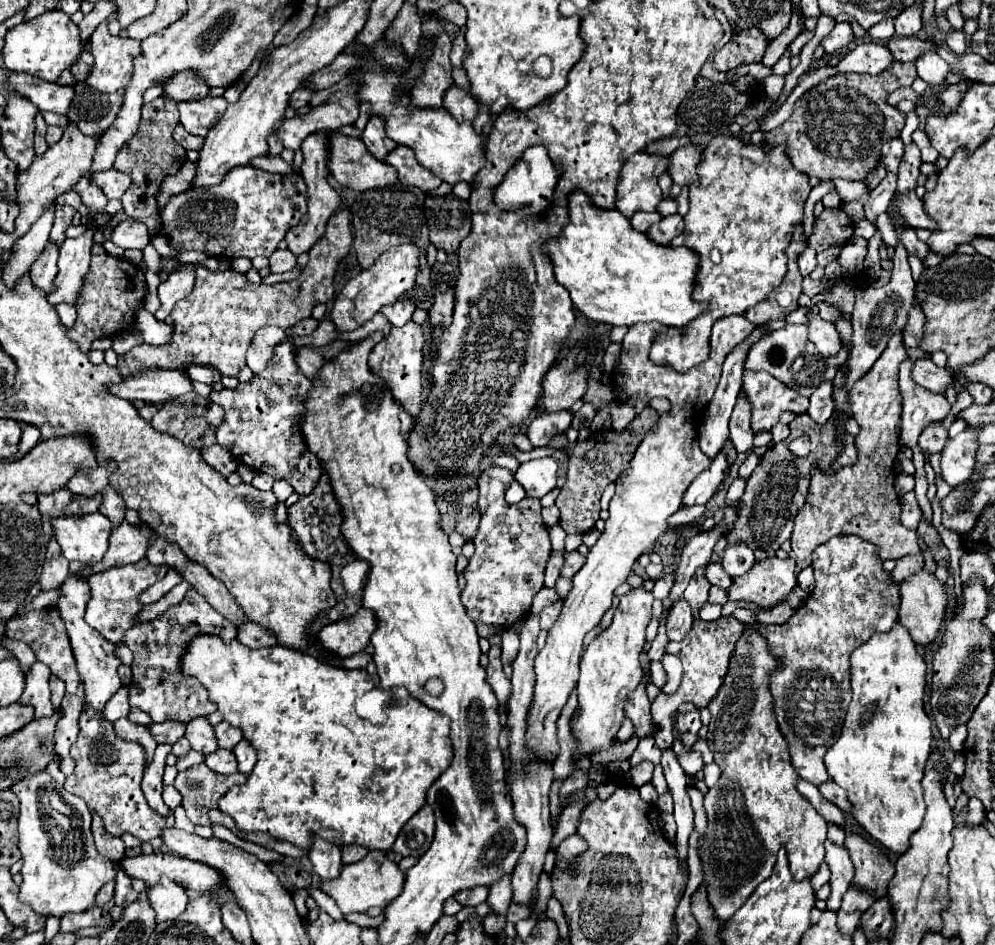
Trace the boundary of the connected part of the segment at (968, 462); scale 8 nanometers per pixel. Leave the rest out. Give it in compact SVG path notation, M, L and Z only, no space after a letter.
M965 428L961 434L947 440L945 450L941 450L941 478L951 488L965 482L965 478L969 478L975 470L975 436L977 430Z

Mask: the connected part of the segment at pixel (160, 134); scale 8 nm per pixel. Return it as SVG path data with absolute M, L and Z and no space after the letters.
M157 98L145 104L139 132L127 142L127 146L123 146L123 150L119 150L115 158L115 170L129 174L133 180L129 190L121 198L123 212L133 220L145 220L147 216L159 212L155 194L161 190L163 178L169 174L177 174L177 170L187 160L185 150L173 140L173 130L177 124L179 124L177 102L165 102L163 98Z

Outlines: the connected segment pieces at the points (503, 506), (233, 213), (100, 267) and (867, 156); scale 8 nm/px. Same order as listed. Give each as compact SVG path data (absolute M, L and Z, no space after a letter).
M487 468L477 478L481 522L473 538L475 554L465 568L467 584L461 592L461 602L469 618L497 628L511 628L529 614L533 596L543 588L543 572L551 554L539 498L523 498L519 504L507 504L503 494L511 482L513 472L507 468Z
M237 166L225 182L209 190L185 190L171 196L161 210L161 232L177 250L207 252L215 258L269 258L285 234L307 210L307 190L299 174L271 174L253 166Z
M101 246L91 248L89 278L85 278L85 290L81 290L81 302L77 304L77 320L69 328L69 340L73 340L81 352L89 352L95 338L115 338L135 322L135 312L143 308L147 296L143 272L123 258L109 256Z
M893 62L885 74L835 74L797 102L791 118L763 136L765 150L785 144L787 154L797 170L819 180L865 180L881 158L883 142L895 138L905 126L905 114L887 104L887 96L901 88L911 86L917 78L913 62Z

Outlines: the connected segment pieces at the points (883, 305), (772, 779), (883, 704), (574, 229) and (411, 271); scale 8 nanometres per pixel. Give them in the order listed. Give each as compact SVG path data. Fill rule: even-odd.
M899 244L893 256L893 272L891 272L891 282L883 288L861 288L855 290L857 302L851 314L851 326L853 326L853 346L851 346L851 360L849 360L849 372L847 378L843 380L843 372L837 372L835 376L835 384L839 388L851 388L857 380L861 380L861 376L867 374L867 370L875 364L875 360L881 356L881 352L885 350L889 338L899 332L905 326L907 320L907 312L915 302L915 280L911 278L911 268L907 264L907 250Z
M737 608L731 612L731 616L743 624L749 624L749 628L737 642L735 654L731 658L729 674L725 676L719 696L709 704L711 724L709 724L707 744L709 744L709 750L715 754L717 766L721 768L721 778L709 790L713 796L711 800L715 802L709 802L709 792L703 800L705 814L707 814L707 830L703 838L699 838L697 842L697 852L703 864L701 886L707 888L707 900L721 922L729 920L739 910L739 906L743 906L745 900L753 894L755 886L761 884L765 878L769 878L769 872L773 872L775 854L781 846L787 850L793 880L799 882L801 878L811 878L817 874L825 858L823 842L827 840L827 822L817 814L817 810L813 810L813 806L795 788L795 784L799 782L799 776L791 766L789 746L775 722L775 714L771 706L773 696L769 692L769 674L777 668L777 658L769 652L765 638L757 634L755 628L751 628L751 626L757 626L753 612L745 608Z
M897 624L893 630L879 636L871 636L851 654L851 690L853 700L847 710L841 738L827 750L825 766L833 782L847 790L851 802L851 816L857 824L877 842L881 842L893 854L903 854L909 848L909 838L919 830L925 816L925 802L921 790L921 778L925 760L931 752L931 720L923 710L925 690L925 662L915 650L905 626Z
M575 190L567 200L569 224L561 234L541 246L541 252L549 256L555 272L555 280L567 288L573 306L593 322L611 326L633 326L637 322L661 322L663 326L685 326L697 318L705 304L693 302L691 292L695 274L699 268L697 254L687 248L669 248L653 244L643 232L631 228L629 220L619 210L601 210L591 202L587 194Z
M401 244L401 246L393 246L391 250L383 252L371 268L361 270L355 278L351 278L343 286L339 296L335 298L335 304L331 310L331 320L337 326L337 330L341 330L341 332L355 330L361 324L365 324L371 316L375 316L381 310L381 306L397 302L403 292L407 292L415 286L415 276L419 270L421 270L421 264L419 264L417 246Z

